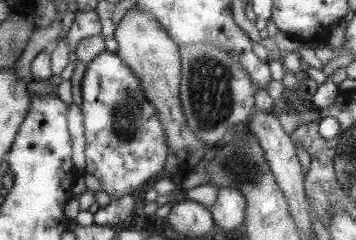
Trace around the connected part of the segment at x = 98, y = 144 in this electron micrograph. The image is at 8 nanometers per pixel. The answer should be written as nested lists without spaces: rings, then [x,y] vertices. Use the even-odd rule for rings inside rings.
[[[105,50],[89,63],[83,93],[88,173],[100,180],[111,200],[116,200],[140,188],[163,169],[169,146],[163,123],[141,81],[117,53]]]

